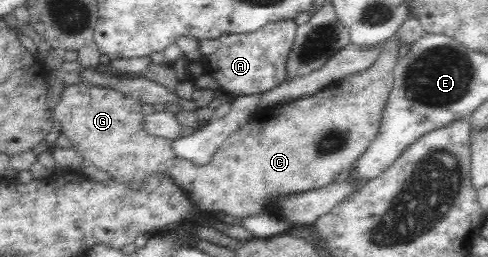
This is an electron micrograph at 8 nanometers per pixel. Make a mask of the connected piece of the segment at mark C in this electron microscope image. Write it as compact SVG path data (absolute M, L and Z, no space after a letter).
M394 36L386 49L366 70L349 74L322 90L296 100L270 108L259 109L240 130L236 130L222 148L214 154L208 166L195 166L193 162L176 156L170 160L170 177L185 190L198 211L224 212L241 219L259 212L273 211L271 198L276 195L306 192L332 183L336 174L342 174L368 150L380 130L388 96L394 84L394 67L400 45Z

